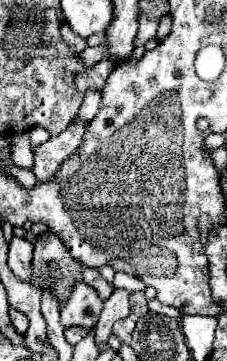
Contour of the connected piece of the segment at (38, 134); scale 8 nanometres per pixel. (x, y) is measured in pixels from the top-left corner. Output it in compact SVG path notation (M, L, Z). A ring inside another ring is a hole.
M36 126L36 128L30 130L30 142L32 142L32 148L44 144L48 138L50 138L50 132L44 130L44 128L40 128L40 126Z

